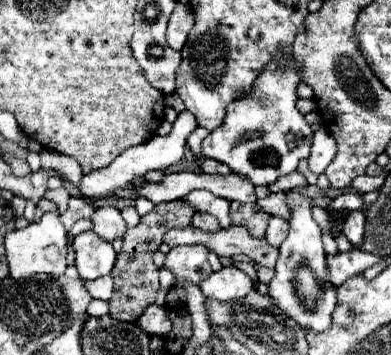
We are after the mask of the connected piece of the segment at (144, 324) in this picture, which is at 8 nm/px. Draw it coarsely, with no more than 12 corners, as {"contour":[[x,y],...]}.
{"contour":[[151,304],[137,326],[147,334],[167,334],[171,322],[165,308]]}

